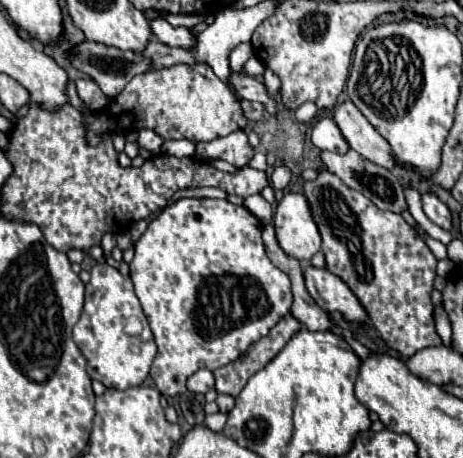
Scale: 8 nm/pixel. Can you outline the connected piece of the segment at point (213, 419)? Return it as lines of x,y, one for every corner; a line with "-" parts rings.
215,412
215,414
207,414
205,420
203,420
203,426
207,426
209,430
215,430
215,432
221,432
223,426
227,422
227,414
223,412

